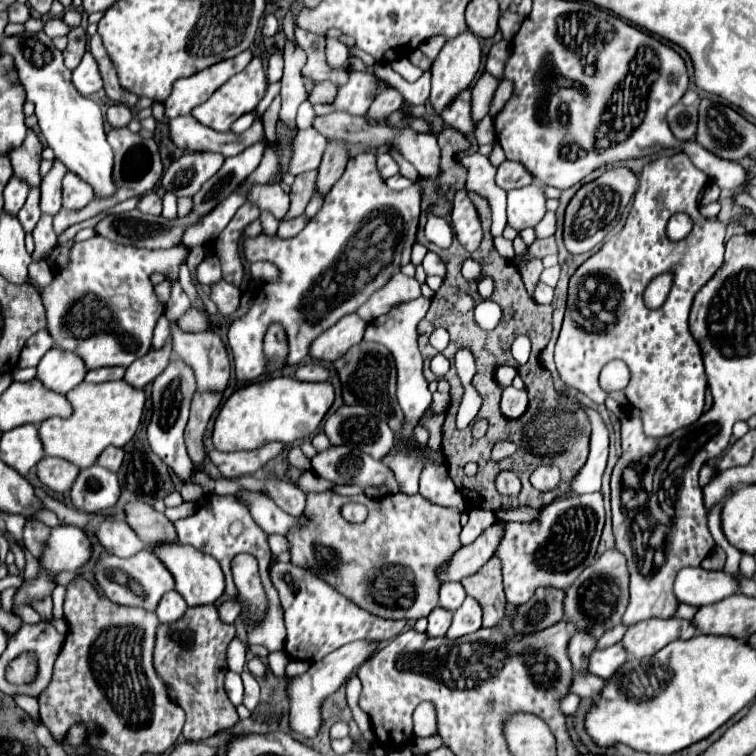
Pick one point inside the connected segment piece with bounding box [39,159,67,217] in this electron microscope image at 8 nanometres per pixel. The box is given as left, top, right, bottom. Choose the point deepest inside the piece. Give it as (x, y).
(51, 185)

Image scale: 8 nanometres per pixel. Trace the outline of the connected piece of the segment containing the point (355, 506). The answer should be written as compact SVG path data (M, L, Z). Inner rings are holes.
M347 503L342 509L341 513L349 522L360 523L367 517L367 509L364 505L358 503Z

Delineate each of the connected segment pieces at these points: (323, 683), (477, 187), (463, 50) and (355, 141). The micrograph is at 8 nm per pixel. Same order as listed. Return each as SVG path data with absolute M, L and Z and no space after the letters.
M349 643L345 647L339 647L337 651L329 653L325 659L313 663L309 667L309 671L305 671L303 675L291 677L287 681L287 697L289 697L289 729L313 739L319 733L321 727L321 703L333 695L353 673L355 669L369 659L369 655L377 649L377 643Z
M471 153L461 159L461 165L467 171L467 189L481 195L493 213L491 223L491 235L499 237L505 229L505 205L507 205L507 193L497 187L495 183L495 167L489 163L489 159L481 153Z
M463 31L461 35L447 39L447 43L443 45L443 49L439 51L437 59L431 65L431 103L437 109L437 113L441 113L441 107L451 103L451 99L461 89L467 89L471 85L479 69L479 63L481 63L481 47L479 39L471 31Z
M335 111L329 113L325 117L315 117L313 119L313 129L319 131L325 139L333 141L349 141L351 145L365 145L365 147L387 147L397 151L399 155L403 155L417 171L421 177L435 177L437 175L437 167L439 167L439 147L437 147L437 137L435 135L423 135L417 131L409 131L409 129L397 129L389 123L367 123L363 117L355 117L343 111Z

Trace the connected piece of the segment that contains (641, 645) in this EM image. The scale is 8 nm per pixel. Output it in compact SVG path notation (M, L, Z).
M679 617L671 619L647 619L627 629L623 637L623 647L629 651L629 655L637 659L647 659L649 655L655 655L655 651L663 649L671 641L677 639L691 639L695 637L697 627L695 623Z

